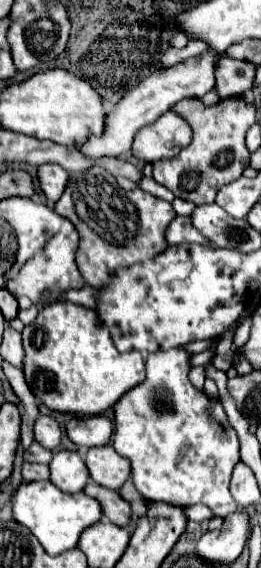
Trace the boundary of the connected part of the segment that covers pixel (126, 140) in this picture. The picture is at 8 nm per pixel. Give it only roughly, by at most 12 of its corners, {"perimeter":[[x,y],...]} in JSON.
{"perimeter":[[218,53],[152,73],[106,113],[104,135],[72,149],[130,151],[134,135],[180,99],[214,89]]}

